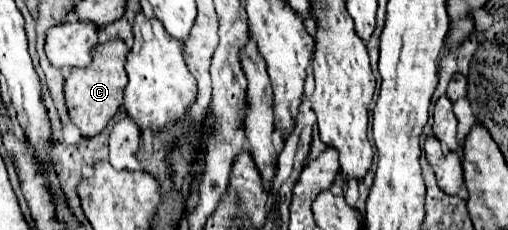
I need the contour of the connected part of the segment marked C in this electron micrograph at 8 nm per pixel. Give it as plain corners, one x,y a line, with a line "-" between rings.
115,38
107,40
105,44
99,44
93,52
91,66
85,68
73,68
69,78
65,80
65,100
69,108
69,118
75,126
79,126
83,136
95,136
101,134
111,118
119,112
121,100
123,100
123,88
127,86
127,72
125,72
125,60
131,48

